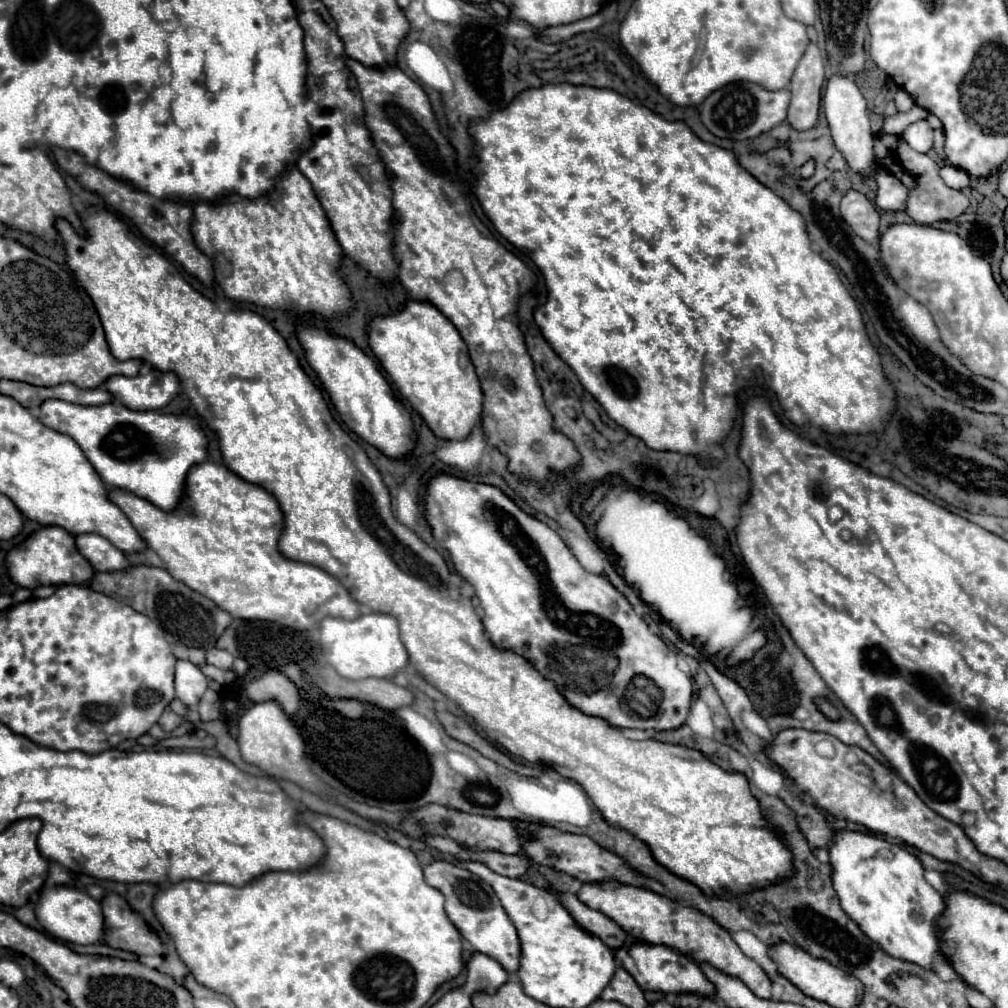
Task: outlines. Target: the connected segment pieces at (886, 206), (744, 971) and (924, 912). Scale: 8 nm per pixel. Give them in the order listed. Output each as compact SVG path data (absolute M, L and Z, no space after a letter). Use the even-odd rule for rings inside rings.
M877 170L875 180L877 180L877 206L889 212L905 210L905 198L909 196L909 190L901 186L901 180L893 178L893 174L889 174L887 170Z
M615 880L583 884L577 898L583 904L587 904L589 908L599 910L605 916L609 916L611 920L615 920L637 942L669 946L669 948L689 956L695 962L709 962L711 966L717 966L717 970L721 970L723 974L735 976L741 982L745 982L745 986L759 998L765 998L765 1000L771 998L771 980L763 972L763 968L755 960L747 958L739 950L739 946L731 940L729 932L725 928L721 928L719 924L715 924L703 912L691 910L667 896L659 896L659 894L651 892L647 888L625 886Z
M839 830L833 832L829 844L829 864L841 908L869 938L889 956L933 968L933 960L941 956L933 922L943 912L945 902L941 894L927 884L921 862L885 838L869 832ZM883 850L891 852L891 856L881 856Z

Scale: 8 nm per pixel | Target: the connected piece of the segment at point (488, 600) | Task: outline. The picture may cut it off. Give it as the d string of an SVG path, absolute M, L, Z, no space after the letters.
M439 472L433 478L429 478L427 482L427 492L425 492L425 510L427 510L427 524L433 532L433 538L449 552L451 562L457 570L457 574L467 580L473 588L475 588L475 596L479 600L479 607L482 610L481 622L485 626L485 632L489 634L489 640L495 648L499 650L511 650L523 658L527 658L535 670L545 676L547 680L553 680L559 694L577 710L581 710L587 716L599 716L603 720L607 720L611 726L615 728L639 728L639 730L675 730L679 726L685 724L687 712L689 712L689 704L691 704L691 678L681 672L677 668L677 654L657 636L653 634L647 624L633 612L631 604L627 602L627 598L611 584L607 582L603 576L599 574L591 574L587 572L577 560L575 556L569 552L569 548L565 546L565 542L557 536L555 530L551 530L545 522L537 520L535 516L529 516L527 512L523 512L503 490L499 490L497 486L491 484L481 484L481 482L471 482L471 480L463 480L457 476L451 476L447 472Z

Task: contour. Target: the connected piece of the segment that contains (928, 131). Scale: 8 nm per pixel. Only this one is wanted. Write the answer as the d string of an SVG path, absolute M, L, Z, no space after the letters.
M917 120L913 124L909 124L903 134L905 142L915 150L915 152L929 152L933 146L933 128L927 124L927 120Z

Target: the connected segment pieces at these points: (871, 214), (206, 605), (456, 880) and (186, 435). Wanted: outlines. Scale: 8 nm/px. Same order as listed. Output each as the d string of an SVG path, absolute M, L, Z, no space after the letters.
M847 192L841 200L841 216L865 242L879 240L879 212L863 194Z
M131 566L125 572L111 572L111 574L97 572L91 582L91 588L109 598L125 602L133 610L157 622L157 626L163 628L165 640L171 644L173 654L179 660L193 662L195 666L205 666L207 650L215 648L215 642L219 640L219 636L233 622L229 612L221 610L209 598L201 596L199 592L187 588L183 582L175 580L167 570L161 570L161 568Z
M435 860L425 866L425 880L429 886L437 888L445 896L445 912L449 920L457 926L461 936L481 954L497 960L509 974L517 974L519 960L521 960L521 942L517 938L517 930L513 922L509 922L509 916L505 914L497 894L493 894L493 888L471 874L469 870L457 868L449 862Z
M45 400L39 406L37 418L47 428L71 436L109 488L119 488L119 490L131 492L139 498L149 500L151 504L155 504L157 508L165 510L165 512L177 510L177 506L181 504L183 494L185 494L185 482L187 482L189 470L195 464L201 464L209 458L207 434L203 432L197 418L191 418L185 414L181 414L181 416L179 414L161 414L155 410L137 412L137 410L123 406L121 402L109 402L105 406L79 406L79 404L71 404L65 400Z

